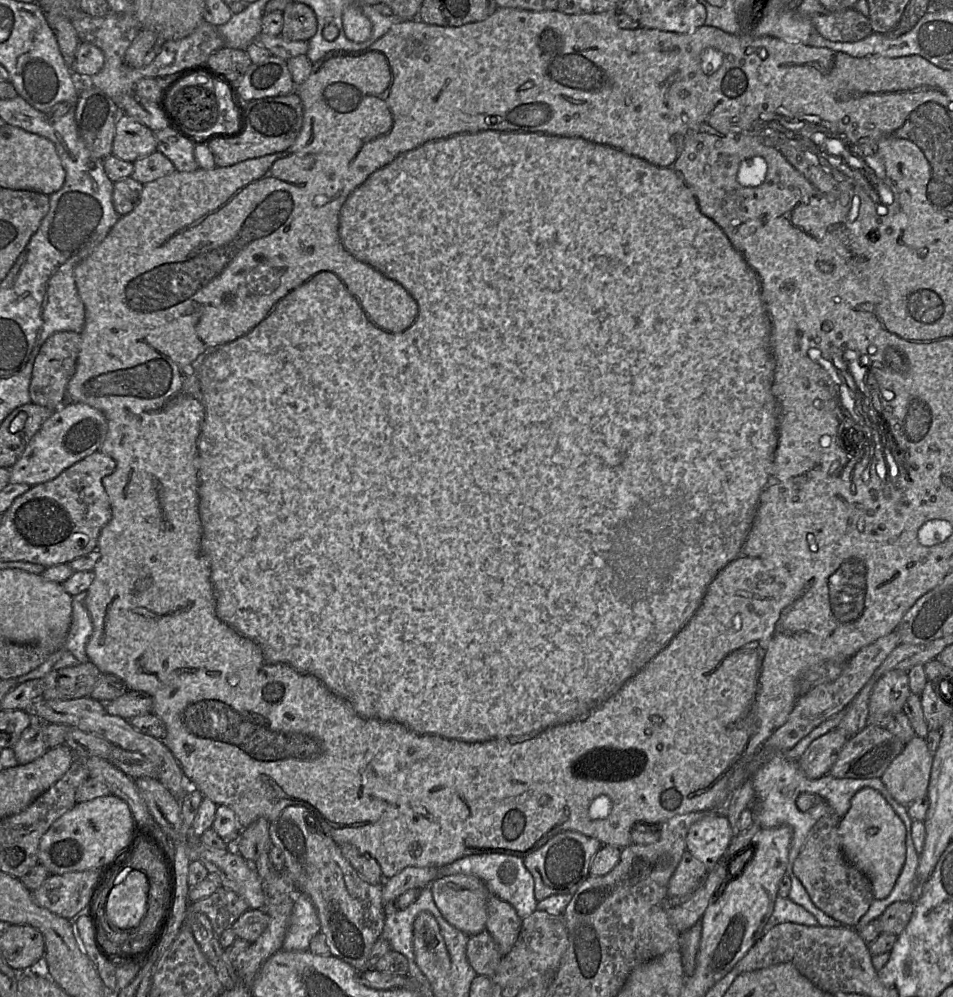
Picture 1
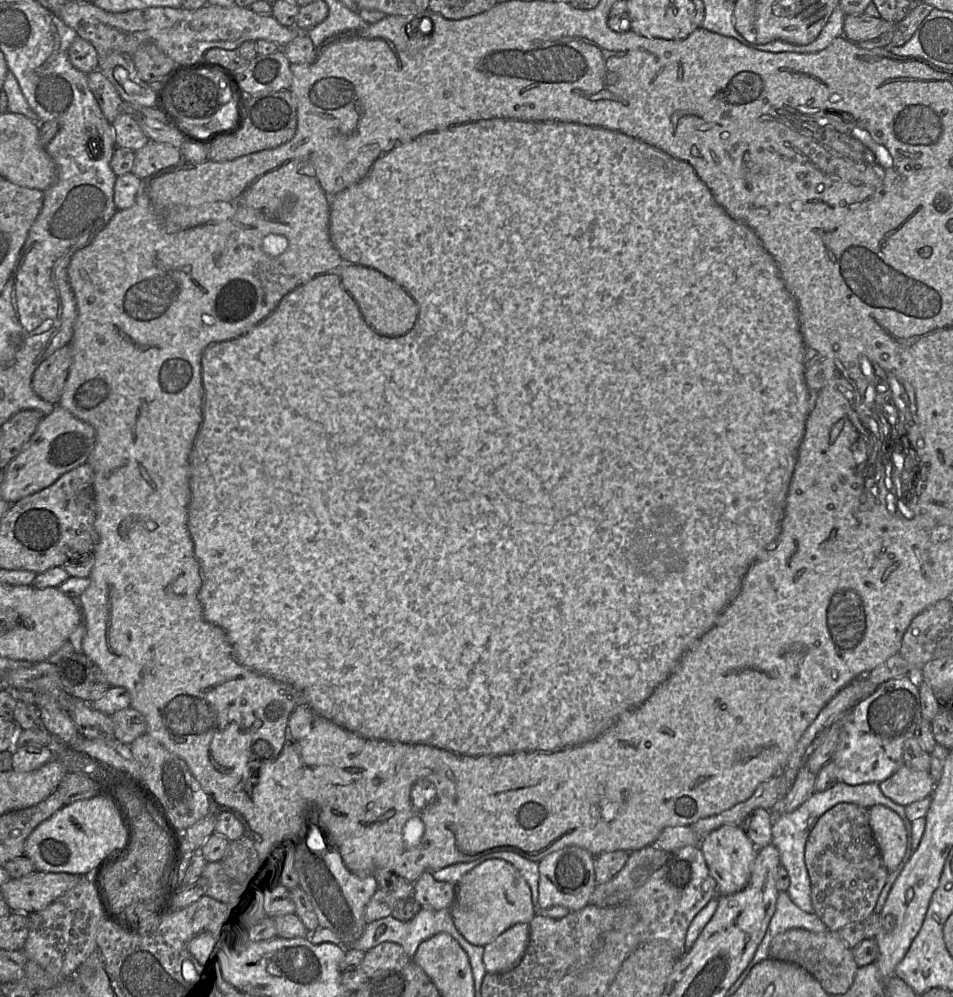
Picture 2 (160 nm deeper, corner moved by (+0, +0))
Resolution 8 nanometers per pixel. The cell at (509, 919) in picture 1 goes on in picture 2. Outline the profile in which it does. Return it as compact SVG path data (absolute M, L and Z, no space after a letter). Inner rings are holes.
M518 923L484 946L483 963L487 973L514 968L523 957L529 941L529 925Z

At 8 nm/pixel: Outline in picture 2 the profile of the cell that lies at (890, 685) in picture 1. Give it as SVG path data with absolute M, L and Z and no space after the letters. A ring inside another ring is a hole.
M915 676L890 679L859 701L843 716L835 752L830 760L836 766L838 782L849 785L880 783L903 764L905 741L914 737L922 719L918 681Z

